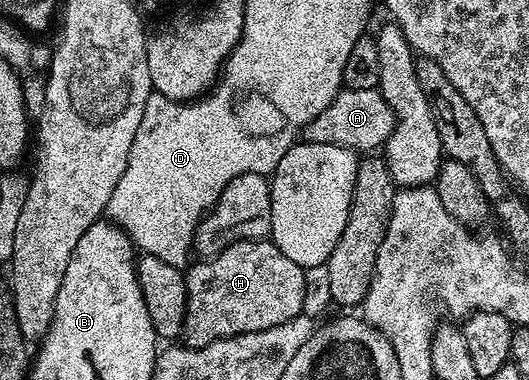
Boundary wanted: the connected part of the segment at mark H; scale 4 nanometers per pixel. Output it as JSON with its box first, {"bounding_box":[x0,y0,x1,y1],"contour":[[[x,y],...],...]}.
{"bounding_box":[183,240,306,350],"contour":[[[271,240],[231,242],[208,260],[201,261],[205,262],[194,261],[184,271],[189,299],[185,305],[183,342],[191,350],[203,348],[215,340],[275,328],[298,318],[306,309],[306,267],[283,256]]]}

